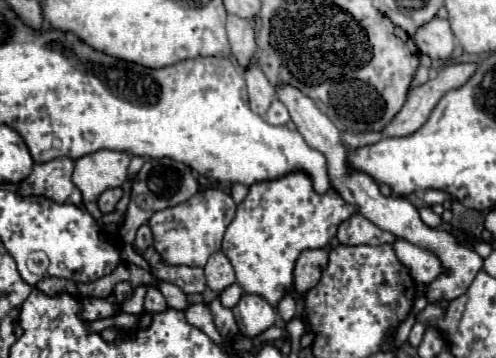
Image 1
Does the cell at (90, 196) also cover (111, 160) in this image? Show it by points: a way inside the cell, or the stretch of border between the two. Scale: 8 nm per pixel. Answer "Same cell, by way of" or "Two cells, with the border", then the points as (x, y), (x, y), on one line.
Same cell, by way of (93, 173)

